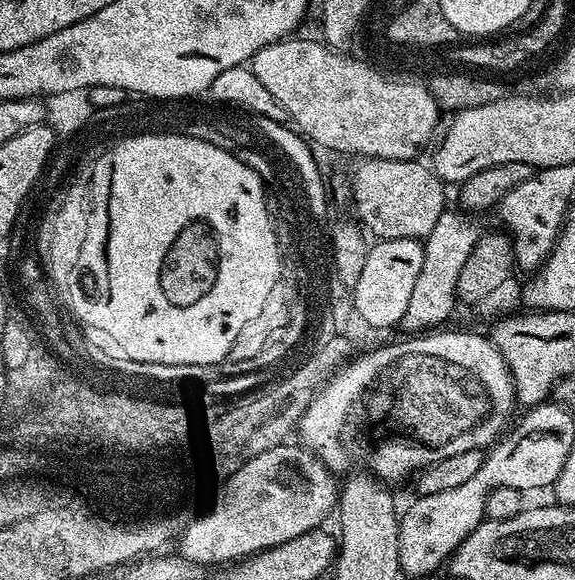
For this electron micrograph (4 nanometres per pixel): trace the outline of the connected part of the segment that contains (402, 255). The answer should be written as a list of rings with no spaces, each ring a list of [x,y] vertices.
[[[383,239],[374,242],[367,253],[367,265],[363,274],[351,288],[352,310],[369,327],[397,327],[403,313],[407,313],[407,301],[415,293],[415,281],[419,281],[419,269],[423,269],[425,244],[420,239]]]

